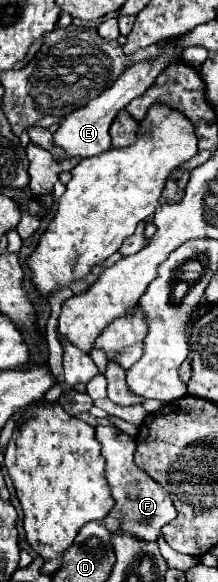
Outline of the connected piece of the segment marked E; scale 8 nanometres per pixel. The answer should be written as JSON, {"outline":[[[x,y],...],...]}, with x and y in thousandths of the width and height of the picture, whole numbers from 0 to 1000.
{"outline":[[[729,95],[729,101],[711,101],[711,108],[619,108],[601,112],[491,156],[472,156],[472,163],[454,163],[454,170],[417,170],[417,177],[399,184],[381,184],[381,191],[344,191],[344,198],[307,198],[307,204],[280,208],[261,229],[243,232],[252,246],[271,246],[271,253],[289,253],[307,259],[317,270],[427,270],[454,263],[482,263],[491,256],[509,256],[509,239],[500,239],[500,218],[528,204],[528,198],[573,187],[573,180],[619,170],[628,163],[647,163],[702,139],[711,132],[784,108],[784,95]]]}

